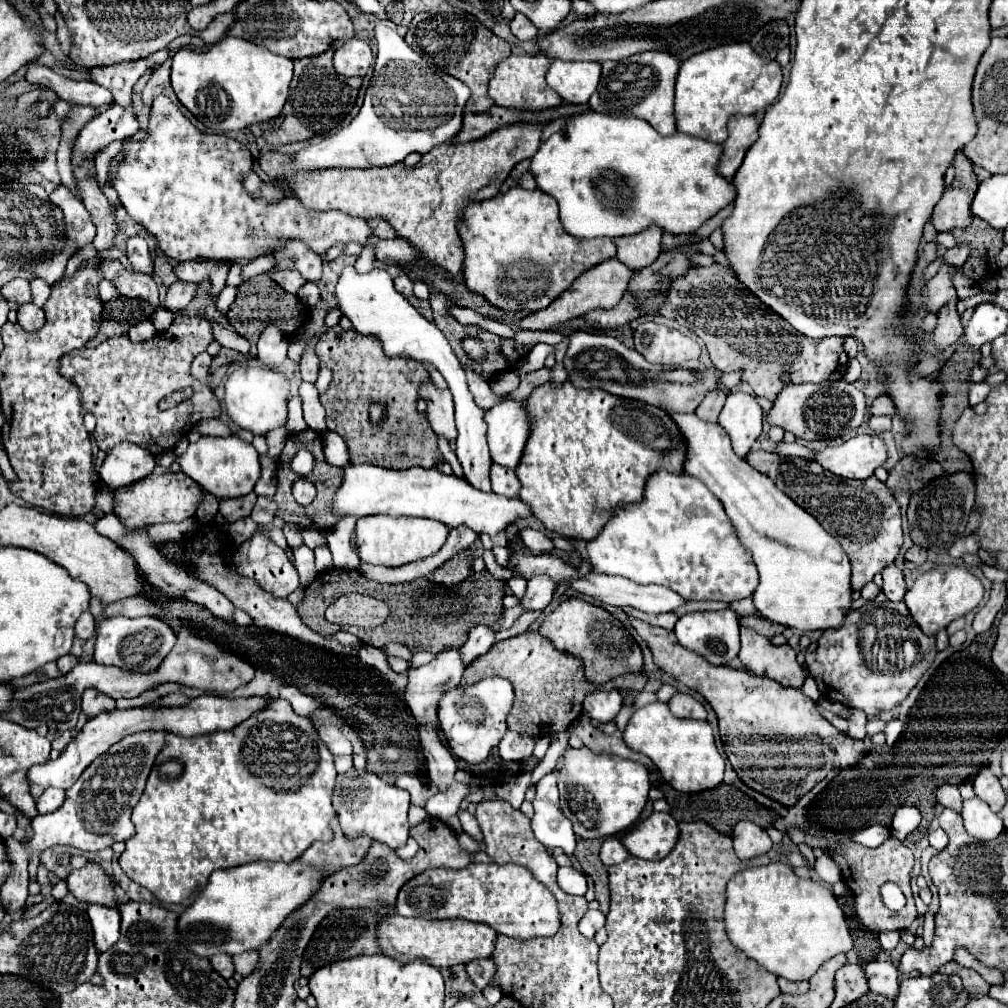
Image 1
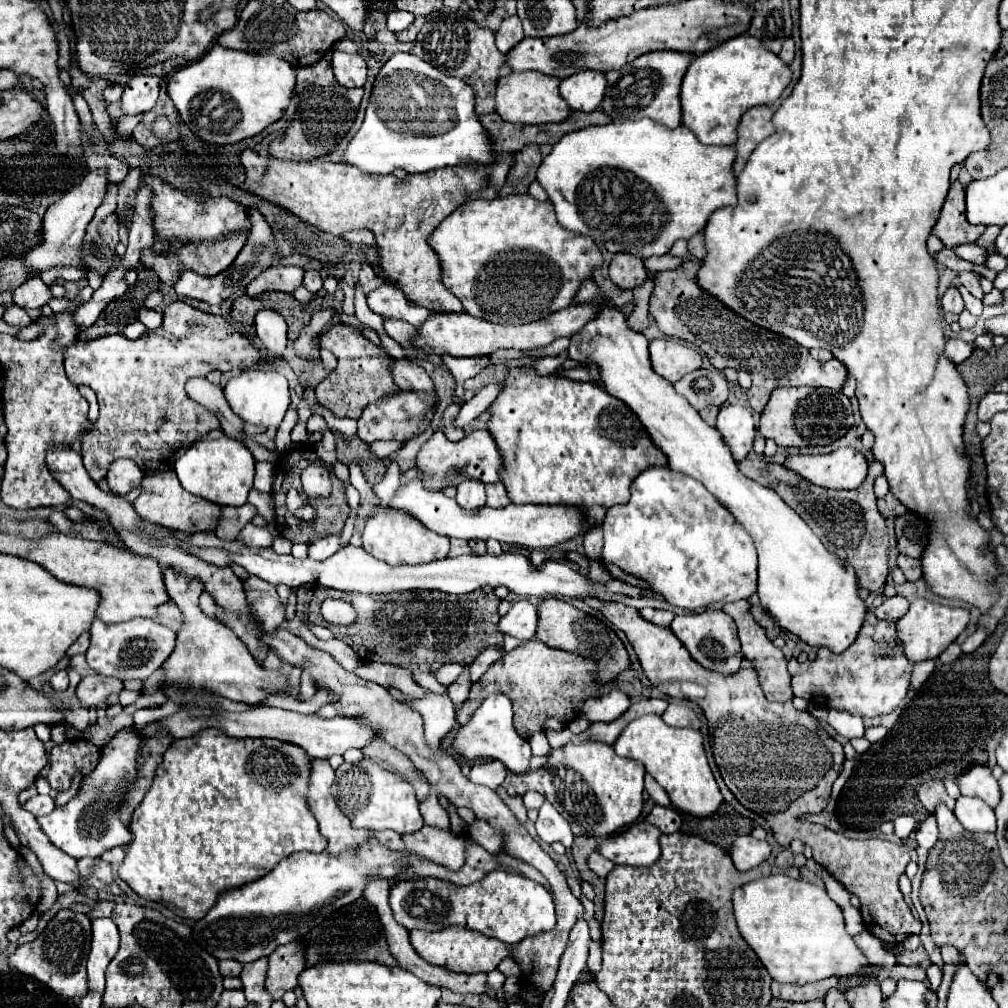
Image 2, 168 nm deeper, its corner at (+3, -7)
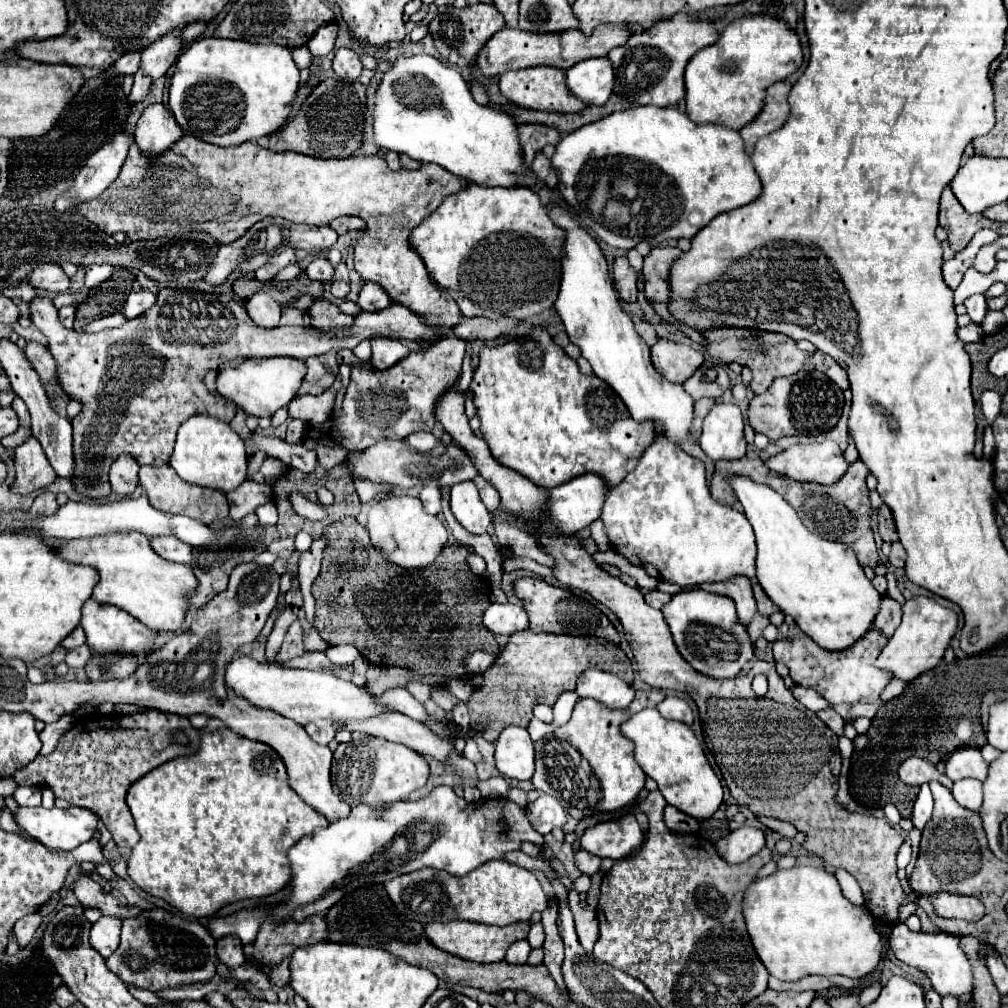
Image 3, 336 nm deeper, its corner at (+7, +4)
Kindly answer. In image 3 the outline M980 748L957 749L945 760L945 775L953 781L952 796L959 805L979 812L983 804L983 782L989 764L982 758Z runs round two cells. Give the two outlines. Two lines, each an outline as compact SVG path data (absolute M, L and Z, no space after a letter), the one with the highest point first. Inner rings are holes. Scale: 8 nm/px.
M980 748L957 749L945 760L945 775L953 782L970 777L984 782L988 776L989 764L982 758Z
M964 778L953 782L952 796L959 805L970 811L979 812L983 804L983 782L979 779Z

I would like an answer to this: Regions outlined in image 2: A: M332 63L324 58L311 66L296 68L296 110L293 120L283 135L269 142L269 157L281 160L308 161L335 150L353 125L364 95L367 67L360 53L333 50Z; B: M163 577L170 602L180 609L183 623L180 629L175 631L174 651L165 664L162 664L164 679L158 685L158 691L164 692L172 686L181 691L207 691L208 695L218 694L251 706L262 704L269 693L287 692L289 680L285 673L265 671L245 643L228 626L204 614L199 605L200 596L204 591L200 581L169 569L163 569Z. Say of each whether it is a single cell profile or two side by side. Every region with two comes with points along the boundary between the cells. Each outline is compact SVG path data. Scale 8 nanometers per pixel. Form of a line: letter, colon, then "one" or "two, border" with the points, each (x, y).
A: two, border (331, 63), (333, 75), (341, 85), (361, 87)
B: one

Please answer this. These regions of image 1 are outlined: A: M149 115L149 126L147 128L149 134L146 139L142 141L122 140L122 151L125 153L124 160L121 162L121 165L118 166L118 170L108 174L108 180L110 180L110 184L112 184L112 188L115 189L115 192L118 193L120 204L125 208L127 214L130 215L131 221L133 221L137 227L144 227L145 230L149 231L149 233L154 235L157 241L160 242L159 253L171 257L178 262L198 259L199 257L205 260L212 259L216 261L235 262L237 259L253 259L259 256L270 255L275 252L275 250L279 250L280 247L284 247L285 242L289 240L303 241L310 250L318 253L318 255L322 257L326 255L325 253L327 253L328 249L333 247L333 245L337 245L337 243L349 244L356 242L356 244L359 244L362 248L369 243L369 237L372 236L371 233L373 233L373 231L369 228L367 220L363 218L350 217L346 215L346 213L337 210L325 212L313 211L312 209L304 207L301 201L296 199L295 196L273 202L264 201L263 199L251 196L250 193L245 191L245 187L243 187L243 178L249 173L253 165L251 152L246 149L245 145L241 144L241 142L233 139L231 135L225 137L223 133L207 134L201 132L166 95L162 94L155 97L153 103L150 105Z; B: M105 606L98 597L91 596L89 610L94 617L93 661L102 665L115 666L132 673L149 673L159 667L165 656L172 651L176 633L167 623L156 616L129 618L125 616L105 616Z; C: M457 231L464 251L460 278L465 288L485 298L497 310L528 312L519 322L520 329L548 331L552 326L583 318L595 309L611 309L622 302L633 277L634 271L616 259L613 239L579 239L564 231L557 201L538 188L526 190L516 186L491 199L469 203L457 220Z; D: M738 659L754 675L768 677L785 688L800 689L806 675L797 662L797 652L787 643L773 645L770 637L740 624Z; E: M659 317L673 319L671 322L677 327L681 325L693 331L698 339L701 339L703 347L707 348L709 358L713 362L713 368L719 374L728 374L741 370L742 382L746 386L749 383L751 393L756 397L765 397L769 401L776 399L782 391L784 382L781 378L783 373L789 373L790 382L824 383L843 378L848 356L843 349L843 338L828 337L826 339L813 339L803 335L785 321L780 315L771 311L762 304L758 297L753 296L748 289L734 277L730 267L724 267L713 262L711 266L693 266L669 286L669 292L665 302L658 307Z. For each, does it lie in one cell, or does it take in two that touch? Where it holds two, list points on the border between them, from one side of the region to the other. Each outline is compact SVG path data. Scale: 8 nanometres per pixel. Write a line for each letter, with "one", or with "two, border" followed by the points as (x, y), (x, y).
A: one
B: one
C: two, border (615, 258), (611, 257), (588, 268), (547, 306), (528, 314)
D: one
E: one

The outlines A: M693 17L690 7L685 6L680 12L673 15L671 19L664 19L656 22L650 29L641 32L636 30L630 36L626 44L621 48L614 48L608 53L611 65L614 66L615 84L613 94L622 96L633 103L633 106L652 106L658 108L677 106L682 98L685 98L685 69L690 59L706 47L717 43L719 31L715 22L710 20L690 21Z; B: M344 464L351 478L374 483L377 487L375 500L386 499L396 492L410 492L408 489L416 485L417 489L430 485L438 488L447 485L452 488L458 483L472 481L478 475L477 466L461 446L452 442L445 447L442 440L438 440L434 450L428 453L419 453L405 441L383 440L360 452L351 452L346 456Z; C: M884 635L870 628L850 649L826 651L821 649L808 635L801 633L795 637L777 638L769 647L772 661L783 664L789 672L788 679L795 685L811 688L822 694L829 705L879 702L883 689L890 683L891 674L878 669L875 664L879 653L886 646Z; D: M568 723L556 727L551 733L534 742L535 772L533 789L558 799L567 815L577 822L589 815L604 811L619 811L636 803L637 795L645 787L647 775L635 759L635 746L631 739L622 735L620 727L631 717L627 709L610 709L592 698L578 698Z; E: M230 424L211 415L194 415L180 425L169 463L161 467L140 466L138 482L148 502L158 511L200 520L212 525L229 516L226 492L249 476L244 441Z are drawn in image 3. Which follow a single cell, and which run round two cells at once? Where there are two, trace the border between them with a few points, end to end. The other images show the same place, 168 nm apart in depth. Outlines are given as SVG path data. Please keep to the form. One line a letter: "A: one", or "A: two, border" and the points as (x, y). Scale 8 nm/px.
A: one
B: one
C: one
D: one
E: two, border (169, 463), (175, 472), (187, 482), (210, 488), (218, 488), (225, 492)

